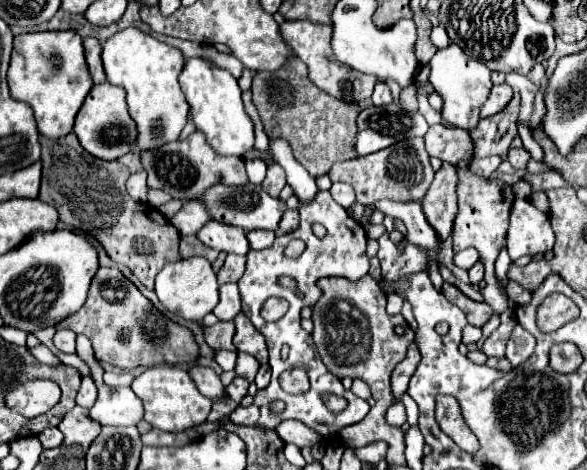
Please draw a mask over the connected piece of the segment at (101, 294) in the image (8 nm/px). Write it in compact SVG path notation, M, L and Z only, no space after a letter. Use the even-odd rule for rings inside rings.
M100 268L92 280L86 304L74 316L56 324L56 328L70 328L76 334L88 336L96 358L118 368L194 364L198 360L194 334L158 312L118 268Z

